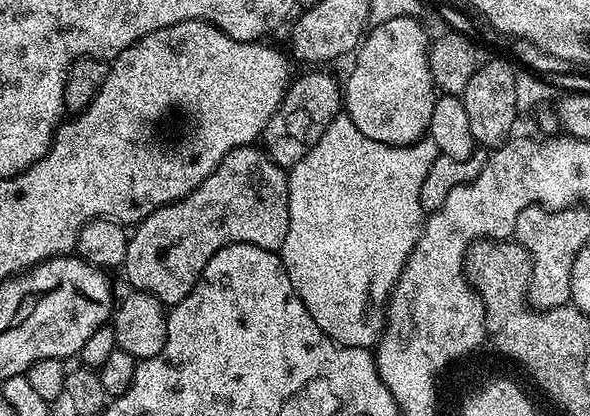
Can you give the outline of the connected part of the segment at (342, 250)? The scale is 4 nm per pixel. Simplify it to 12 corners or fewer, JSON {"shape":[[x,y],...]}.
{"shape":[[347,115],[288,170],[279,256],[311,319],[372,350],[441,148]]}

